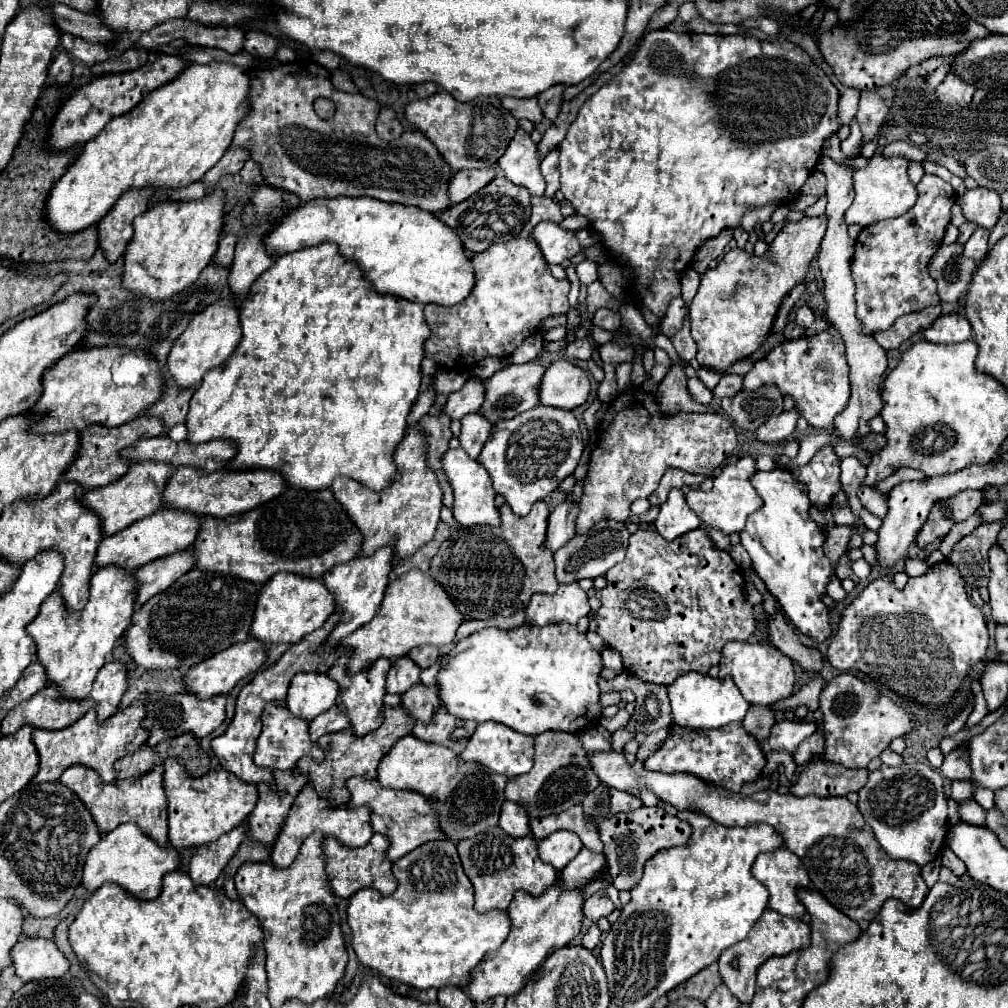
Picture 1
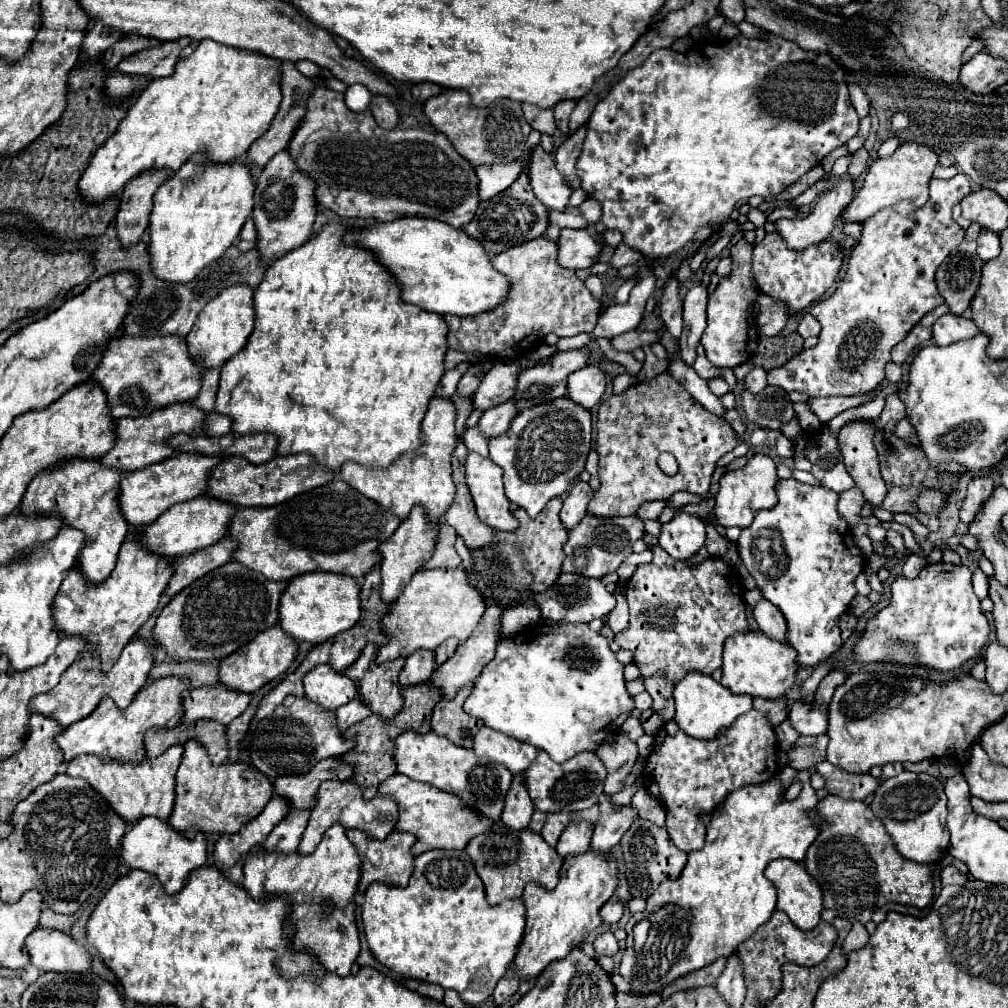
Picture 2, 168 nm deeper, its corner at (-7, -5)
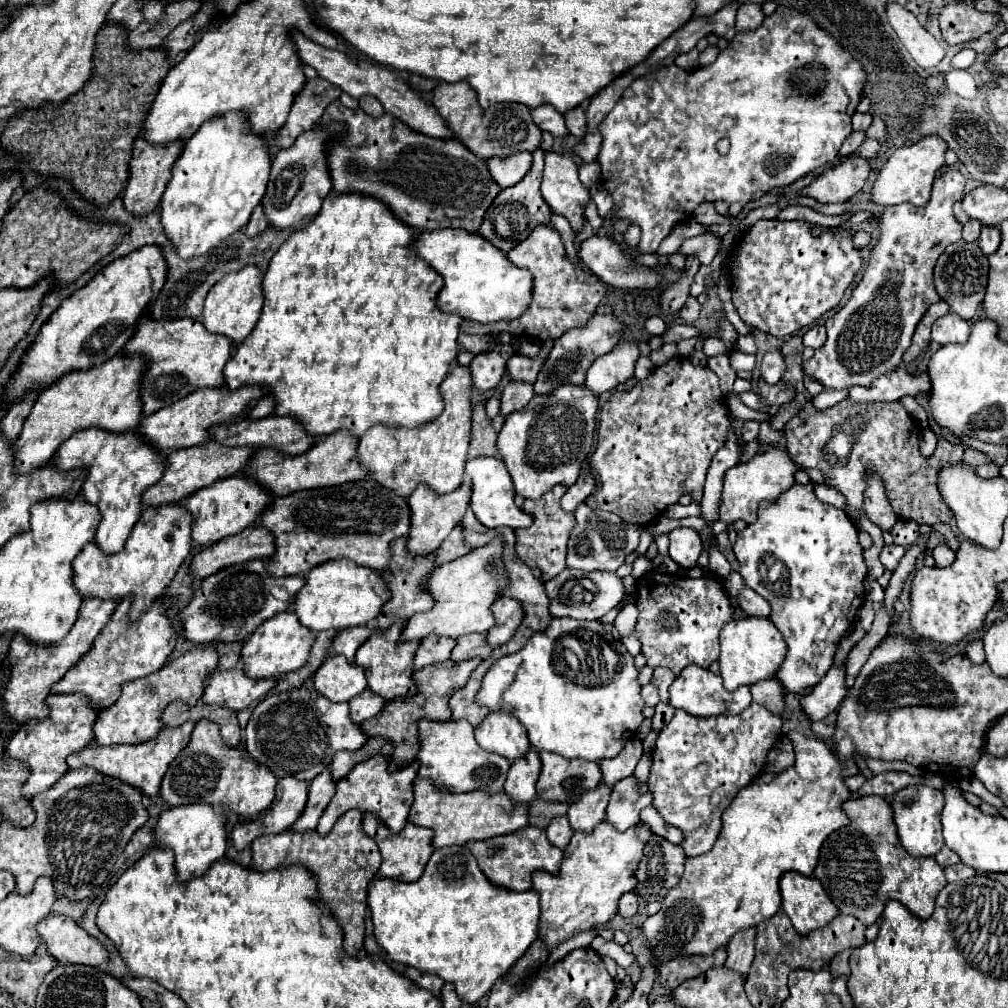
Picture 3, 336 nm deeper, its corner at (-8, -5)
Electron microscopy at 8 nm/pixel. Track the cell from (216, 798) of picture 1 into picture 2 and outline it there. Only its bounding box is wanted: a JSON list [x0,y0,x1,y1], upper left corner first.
[169,741,273,839]

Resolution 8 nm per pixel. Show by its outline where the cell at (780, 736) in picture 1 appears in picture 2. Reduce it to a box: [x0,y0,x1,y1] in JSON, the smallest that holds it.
[787,703,827,737]

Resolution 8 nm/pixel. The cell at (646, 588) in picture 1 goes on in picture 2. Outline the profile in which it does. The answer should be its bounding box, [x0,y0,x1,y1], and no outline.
[615,545,749,683]

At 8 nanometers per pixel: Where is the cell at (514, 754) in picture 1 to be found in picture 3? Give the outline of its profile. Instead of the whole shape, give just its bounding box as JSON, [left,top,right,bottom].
[476,713,530,761]

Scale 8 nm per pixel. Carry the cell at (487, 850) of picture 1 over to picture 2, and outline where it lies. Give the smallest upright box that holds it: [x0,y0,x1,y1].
[465,823,563,905]

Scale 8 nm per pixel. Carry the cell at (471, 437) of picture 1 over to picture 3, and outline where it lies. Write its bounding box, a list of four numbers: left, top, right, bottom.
[500,381,534,417]

